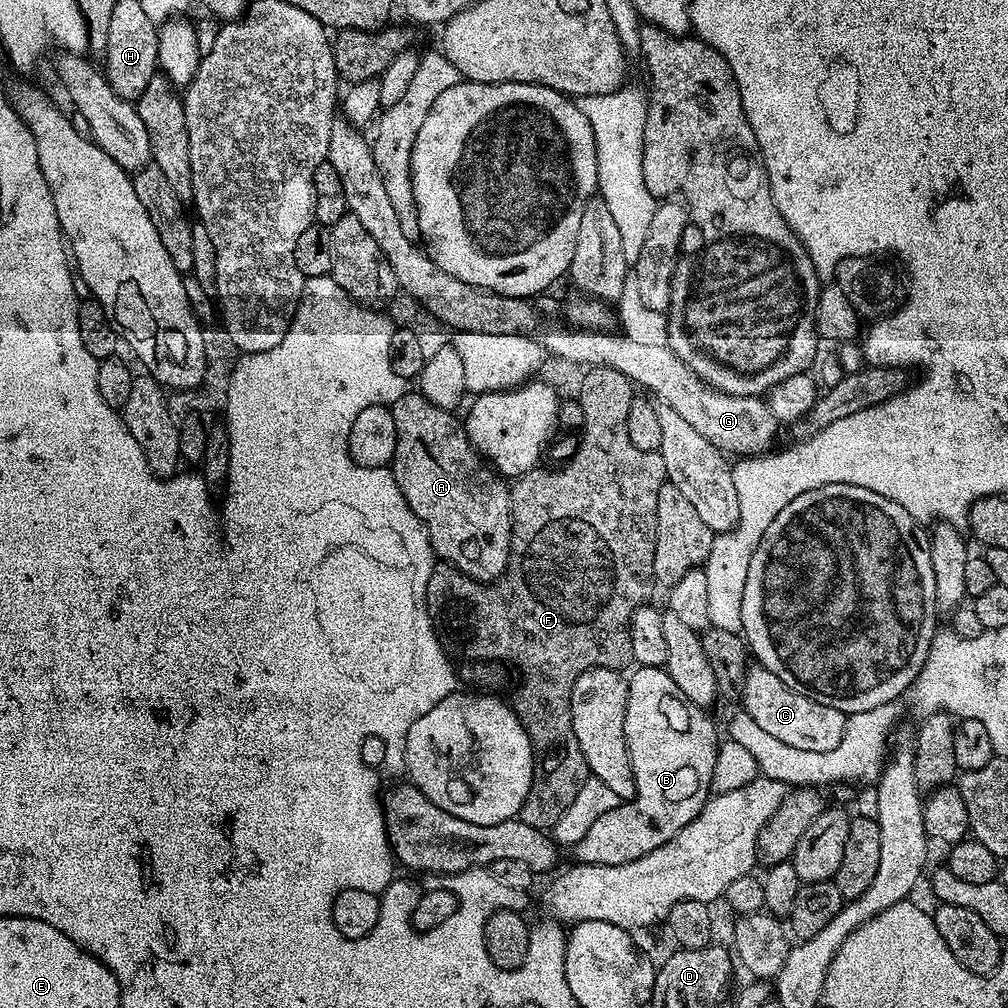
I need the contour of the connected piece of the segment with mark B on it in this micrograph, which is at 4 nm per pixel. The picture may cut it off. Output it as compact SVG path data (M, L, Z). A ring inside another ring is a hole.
M664 668L635 669L633 676L627 677L628 697L626 698L626 750L630 754L630 766L636 779L636 796L627 802L621 802L614 810L602 814L586 838L574 846L575 859L582 864L605 864L618 866L620 863L632 862L650 850L670 842L688 823L698 818L704 804L713 795L714 758L718 758L720 740L716 736L716 724L707 715L705 709L699 708L670 678Z

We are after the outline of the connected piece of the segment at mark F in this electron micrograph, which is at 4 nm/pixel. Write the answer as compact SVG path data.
M589 367L580 384L578 399L584 407L584 426L580 438L580 445L574 454L574 458L563 466L537 466L531 468L524 476L515 477L511 485L512 494L512 549L508 559L508 568L499 580L491 584L483 584L469 576L464 576L453 564L437 563L430 574L430 582L426 586L426 602L428 613L437 633L442 634L443 639L449 645L461 648L470 659L475 662L497 662L496 660L513 660L520 671L520 689L516 697L511 697L510 705L516 711L516 716L522 722L522 726L532 739L532 751L536 754L536 769L532 775L530 794L526 794L526 802L522 802L519 819L526 822L526 826L551 830L566 814L570 802L578 798L578 790L588 780L590 775L588 763L578 746L578 738L574 738L574 726L566 728L566 722L572 722L570 702L574 682L586 670L591 668L609 667L612 660L632 660L632 646L630 644L630 625L632 615L638 609L645 607L648 591L654 588L652 567L654 566L654 550L656 549L656 519L658 518L658 490L666 483L666 466L662 462L659 452L647 452L638 450L634 442L630 442L630 434L626 434L626 417L630 414L630 402L634 398L634 385L631 380L613 368Z

